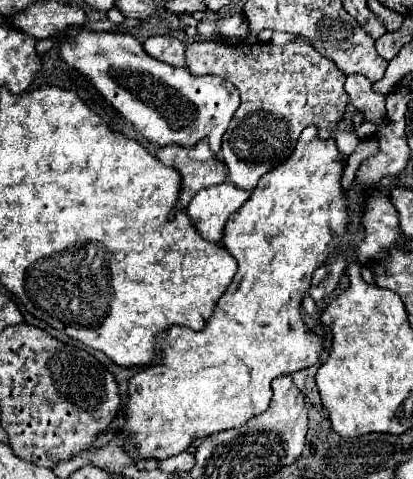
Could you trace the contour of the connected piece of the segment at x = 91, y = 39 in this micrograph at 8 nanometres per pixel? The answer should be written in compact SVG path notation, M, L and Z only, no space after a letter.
M68 27L66 31L56 33L56 37L60 39L58 55L70 67L74 67L82 75L86 75L88 81L104 95L104 99L114 109L118 109L134 125L134 129L140 131L150 143L156 143L160 147L170 145L170 143L192 147L192 145L196 145L196 141L208 139L210 149L218 157L222 135L224 135L234 111L240 105L240 95L230 81L220 79L216 75L192 77L186 69L156 61L156 59L148 57L148 53L144 53L140 41L130 33L110 33L110 31L104 33L104 31L86 31L86 29L78 29L78 27L74 27L74 29Z

